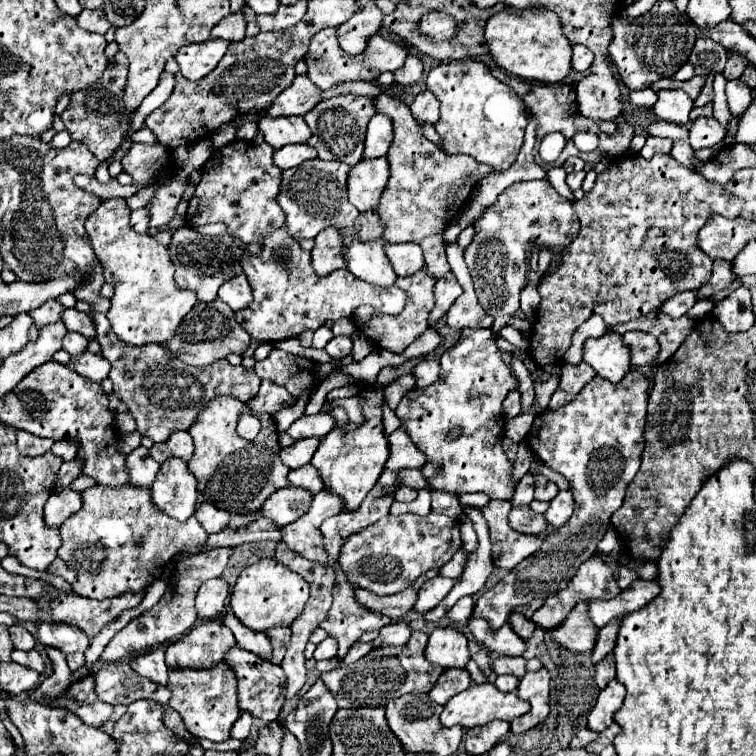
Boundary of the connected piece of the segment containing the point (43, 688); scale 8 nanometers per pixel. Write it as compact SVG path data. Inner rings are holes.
M46 647L48 651L48 657L52 659L52 667L54 667L54 673L42 683L36 687L36 691L30 695L28 701L36 701L38 697L46 695L50 703L50 699L54 699L54 695L62 695L62 691L66 691L66 687L70 687L70 667L66 663L66 655L62 655L62 651L54 649L54 647Z

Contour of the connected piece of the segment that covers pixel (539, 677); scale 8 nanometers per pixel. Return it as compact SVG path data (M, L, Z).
M544 667L536 673L526 673L520 679L516 695L520 699L528 701L532 705L532 709L526 715L522 715L510 723L512 733L516 733L516 735L524 733L524 731L536 727L538 723L542 723L546 719L546 715L550 711L548 693L550 693L550 673Z

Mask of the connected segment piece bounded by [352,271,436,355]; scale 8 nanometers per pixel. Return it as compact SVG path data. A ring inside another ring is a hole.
M418 271L410 277L398 277L396 279L396 285L400 289L406 291L408 299L406 299L406 307L400 315L386 315L386 313L380 313L376 311L374 307L370 305L362 305L354 311L354 323L358 325L358 329L370 339L374 341L374 345L386 349L386 351L392 351L392 353L404 353L404 349L416 341L426 329L428 329L428 313L432 311L434 307L434 283L436 279L432 275L428 275L426 271Z

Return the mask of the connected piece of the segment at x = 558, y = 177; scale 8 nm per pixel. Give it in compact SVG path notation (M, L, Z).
M558 167L558 169L550 169L548 173L546 173L546 179L550 181L550 185L552 187L556 187L556 191L558 193L562 193L564 197L568 197L568 199L572 199L574 201L574 195L572 195L572 191L570 191L570 187L566 185L566 171L562 169L562 167Z

